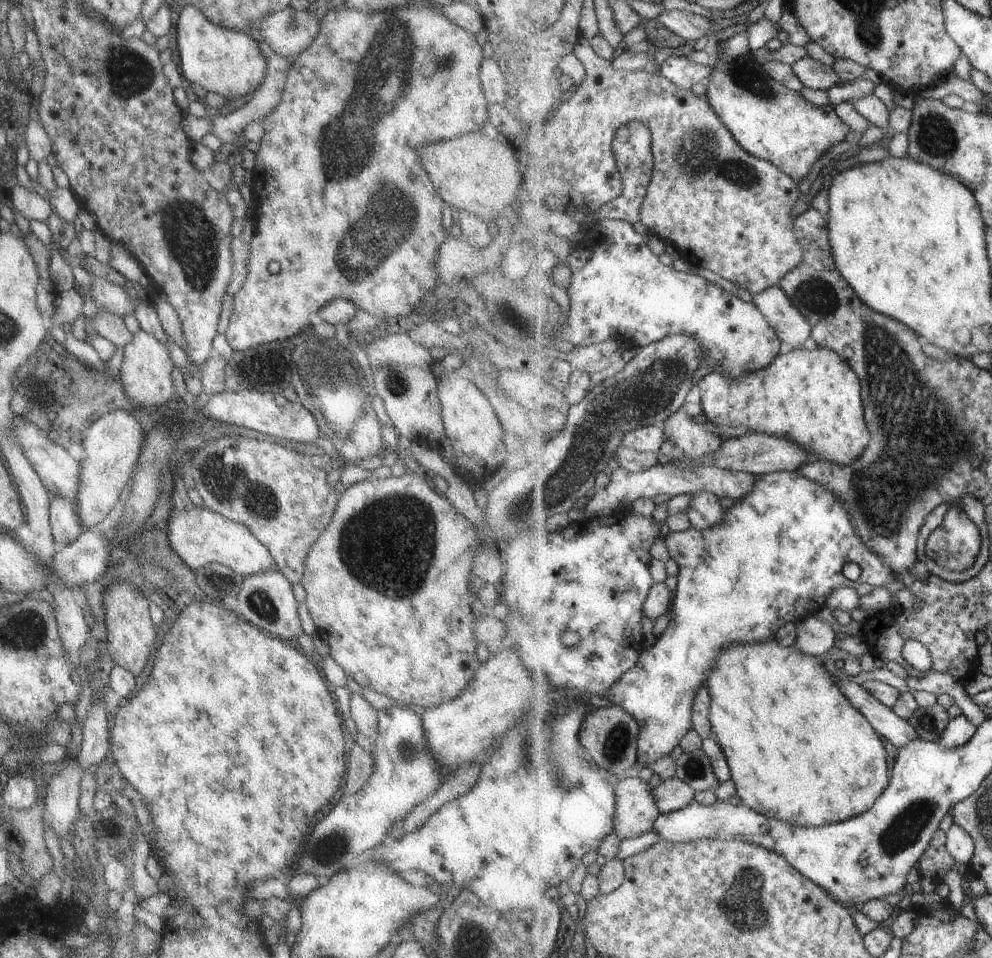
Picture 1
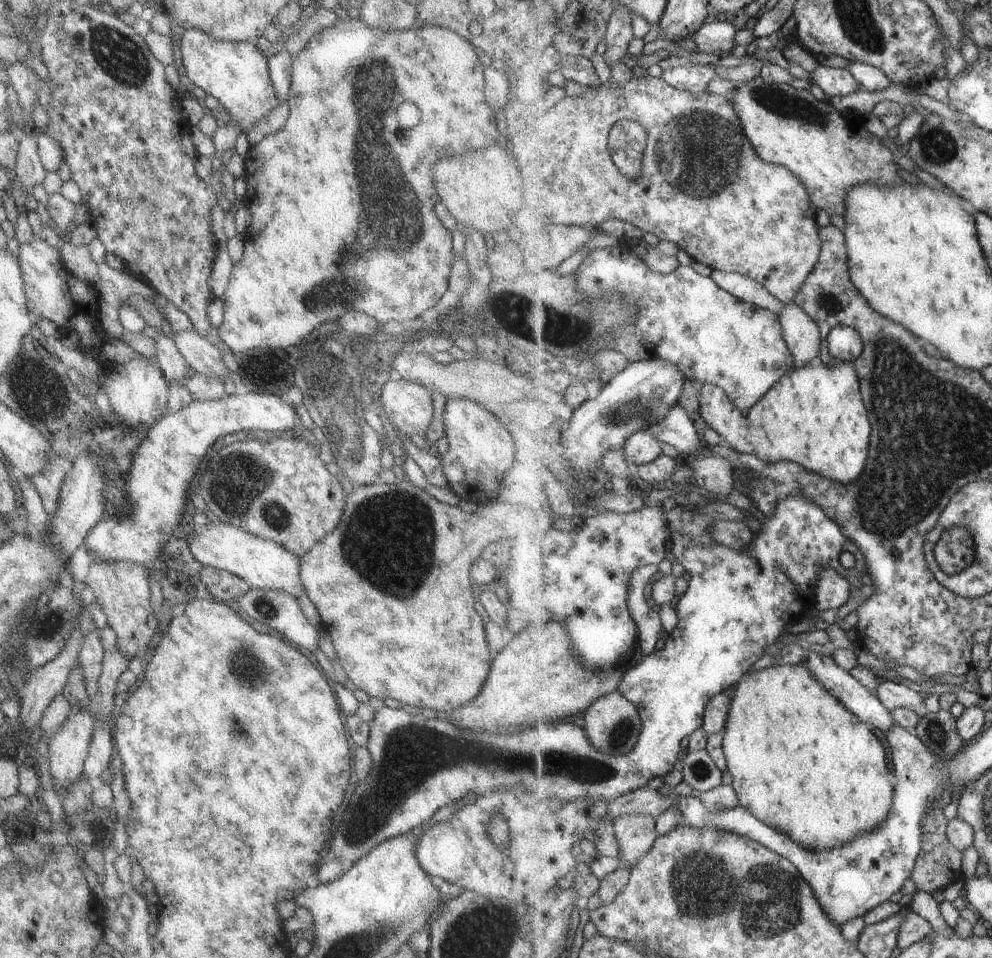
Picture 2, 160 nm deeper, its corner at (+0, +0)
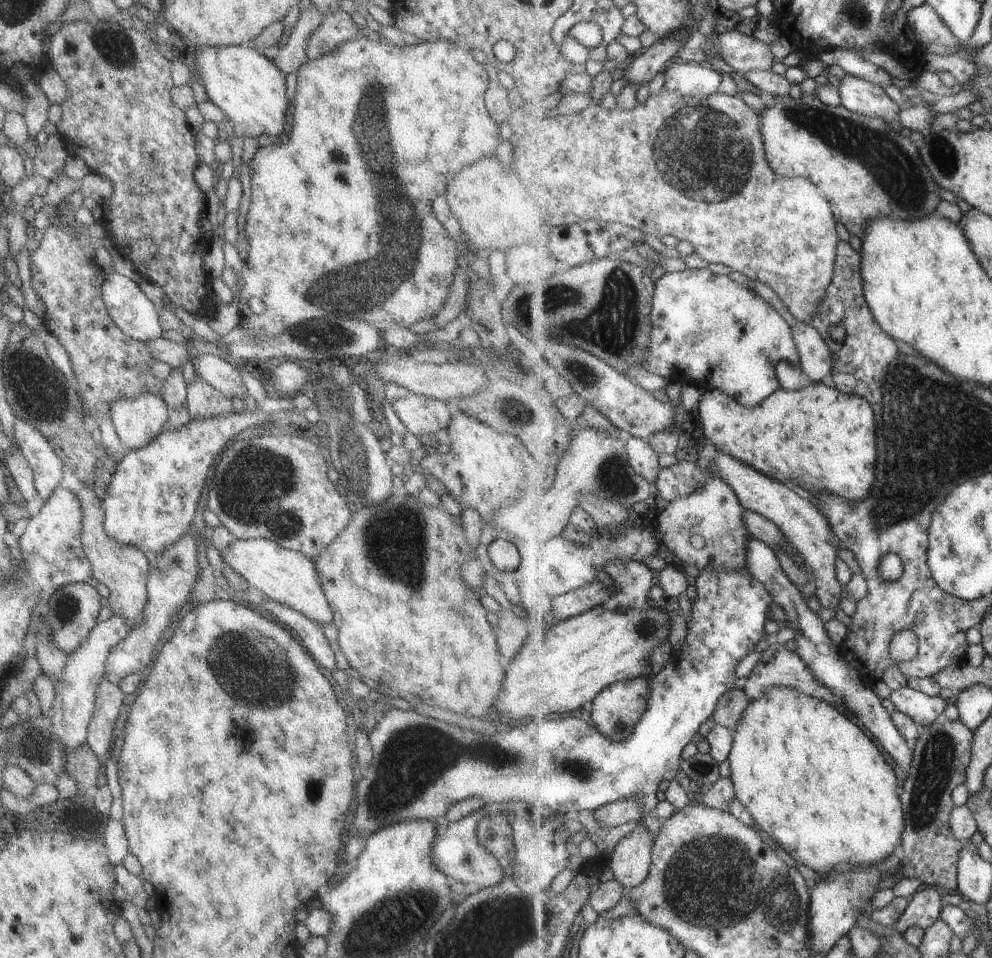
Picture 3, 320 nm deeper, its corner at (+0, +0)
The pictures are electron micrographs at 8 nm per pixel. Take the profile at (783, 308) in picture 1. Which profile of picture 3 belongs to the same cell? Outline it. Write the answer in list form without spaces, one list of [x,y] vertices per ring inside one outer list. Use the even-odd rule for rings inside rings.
[[[800,322],[793,330],[800,352],[800,367],[811,382],[821,383],[827,374],[833,372],[835,354],[815,327]]]

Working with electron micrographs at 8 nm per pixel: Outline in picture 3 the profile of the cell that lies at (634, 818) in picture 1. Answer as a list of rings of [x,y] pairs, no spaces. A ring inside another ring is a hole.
[[[639,824],[609,856],[611,875],[627,892],[641,886],[650,875],[654,840],[654,834]]]

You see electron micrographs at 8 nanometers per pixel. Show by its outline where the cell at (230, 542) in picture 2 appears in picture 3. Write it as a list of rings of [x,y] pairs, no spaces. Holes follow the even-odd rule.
[[[233,539],[219,555],[225,565],[240,574],[249,587],[263,592],[267,599],[287,605],[305,618],[322,625],[332,622],[332,612],[324,597],[322,582],[310,558],[269,539]]]

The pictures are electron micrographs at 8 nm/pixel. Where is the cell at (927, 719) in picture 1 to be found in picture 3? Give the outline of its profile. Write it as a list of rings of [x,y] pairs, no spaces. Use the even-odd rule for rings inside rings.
[[[944,717],[937,723],[924,726],[924,732],[918,738],[913,748],[914,760],[909,769],[909,780],[903,790],[903,810],[906,812],[906,828],[903,831],[903,860],[906,876],[919,876],[921,887],[937,887],[956,892],[958,888],[958,860],[966,841],[957,838],[951,828],[952,810],[956,807],[951,792],[966,782],[966,770],[972,759],[974,730],[963,721],[949,721]]]

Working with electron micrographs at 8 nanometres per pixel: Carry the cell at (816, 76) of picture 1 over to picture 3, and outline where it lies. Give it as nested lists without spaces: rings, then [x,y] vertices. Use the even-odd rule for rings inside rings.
[[[847,74],[842,78],[839,88],[841,104],[853,112],[879,117],[888,122],[897,132],[903,130],[904,124],[900,117],[902,106],[889,98],[889,94],[880,84]]]

